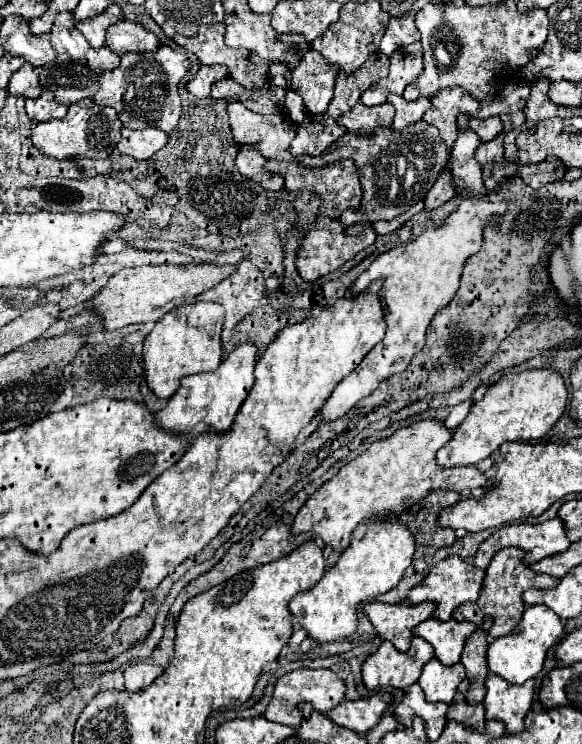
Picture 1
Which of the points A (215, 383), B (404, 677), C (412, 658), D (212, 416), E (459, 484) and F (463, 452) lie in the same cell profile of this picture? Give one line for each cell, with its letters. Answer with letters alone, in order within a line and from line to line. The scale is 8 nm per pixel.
A D
B C
E
F

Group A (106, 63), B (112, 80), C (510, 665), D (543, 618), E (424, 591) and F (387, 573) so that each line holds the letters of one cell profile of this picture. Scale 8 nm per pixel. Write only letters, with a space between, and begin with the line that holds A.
A
B
C D
E
F

